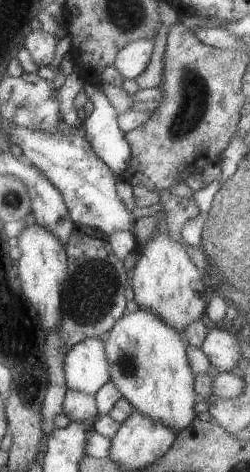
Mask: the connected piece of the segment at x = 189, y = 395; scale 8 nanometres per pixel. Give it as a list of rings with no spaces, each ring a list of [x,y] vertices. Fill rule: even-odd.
[[[136,308],[132,313],[123,315],[114,322],[109,331],[108,338],[103,343],[109,365],[108,375],[109,380],[112,380],[120,392],[121,397],[126,399],[134,410],[138,410],[142,415],[147,415],[150,419],[166,426],[174,435],[186,430],[195,418],[193,408],[195,392],[192,384],[195,375],[192,373],[187,360],[187,343],[182,334],[164,323],[159,316],[155,316],[151,311],[144,308]]]

